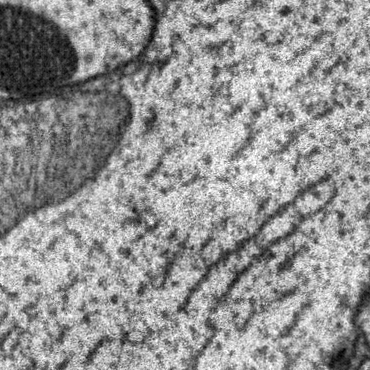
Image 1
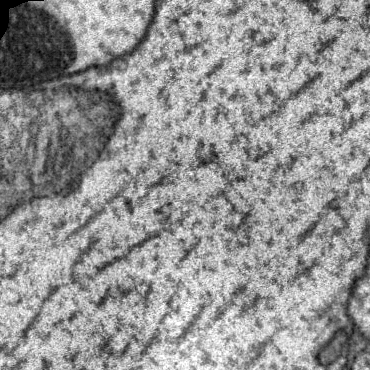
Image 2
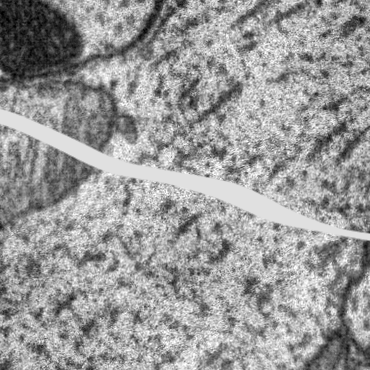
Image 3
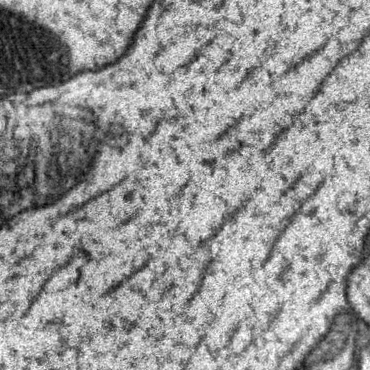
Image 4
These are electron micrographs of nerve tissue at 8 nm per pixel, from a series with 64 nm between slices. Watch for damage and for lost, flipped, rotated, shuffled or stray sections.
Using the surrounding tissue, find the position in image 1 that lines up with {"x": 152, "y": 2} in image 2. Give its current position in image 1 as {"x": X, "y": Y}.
{"x": 155, "y": 10}

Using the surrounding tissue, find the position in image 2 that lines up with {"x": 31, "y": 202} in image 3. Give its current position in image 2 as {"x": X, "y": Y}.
{"x": 35, "y": 192}

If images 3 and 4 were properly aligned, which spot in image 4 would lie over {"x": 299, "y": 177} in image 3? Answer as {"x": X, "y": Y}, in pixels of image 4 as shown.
{"x": 292, "y": 185}

